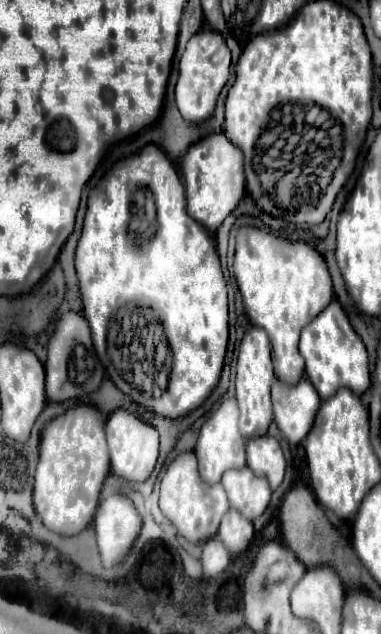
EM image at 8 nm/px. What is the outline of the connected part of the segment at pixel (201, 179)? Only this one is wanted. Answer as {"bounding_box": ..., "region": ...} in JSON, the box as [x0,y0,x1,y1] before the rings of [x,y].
{"bounding_box":[182,133,246,235],"region":[[[224,133],[210,135],[200,143],[192,145],[182,159],[182,175],[188,199],[188,215],[192,215],[198,223],[202,223],[210,235],[216,235],[216,229],[222,221],[236,209],[240,199],[244,197],[246,179],[242,167],[242,155],[236,145],[232,145]]]}

